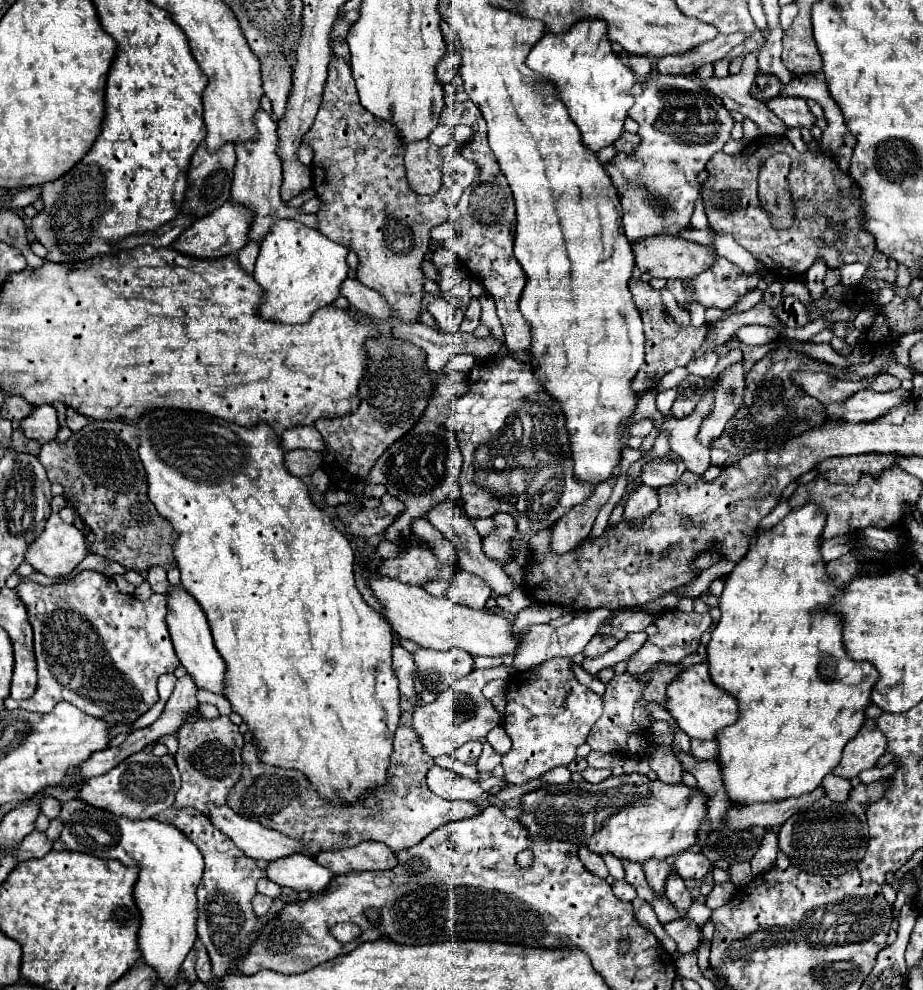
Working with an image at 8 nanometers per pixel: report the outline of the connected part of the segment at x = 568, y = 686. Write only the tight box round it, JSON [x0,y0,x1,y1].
[503,657,603,785]

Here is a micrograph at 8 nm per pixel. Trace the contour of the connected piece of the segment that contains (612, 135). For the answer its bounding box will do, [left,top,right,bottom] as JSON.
[527,19,637,151]

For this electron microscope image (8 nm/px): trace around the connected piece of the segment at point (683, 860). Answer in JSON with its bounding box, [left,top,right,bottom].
[675,851,711,879]

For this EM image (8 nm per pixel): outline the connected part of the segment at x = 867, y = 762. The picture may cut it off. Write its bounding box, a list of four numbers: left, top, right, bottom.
[833,719,887,779]

